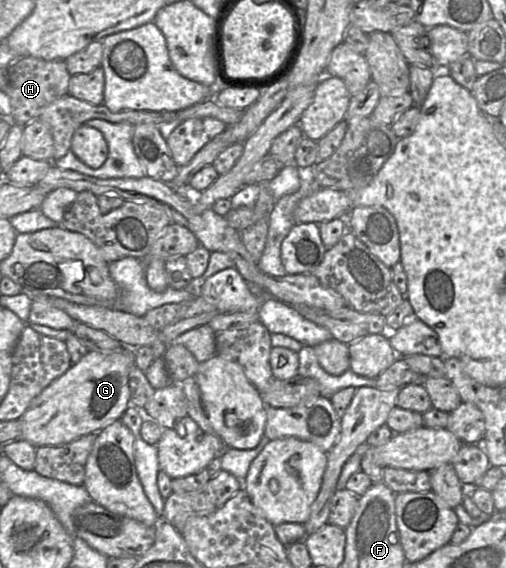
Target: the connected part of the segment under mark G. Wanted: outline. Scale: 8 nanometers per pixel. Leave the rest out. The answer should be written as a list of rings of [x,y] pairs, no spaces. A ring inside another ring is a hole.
[[[128,347],[114,352],[89,351],[32,400],[19,418],[22,439],[36,447],[62,445],[83,435],[98,433],[105,426],[121,420],[130,403],[128,384],[133,364],[133,350]]]

